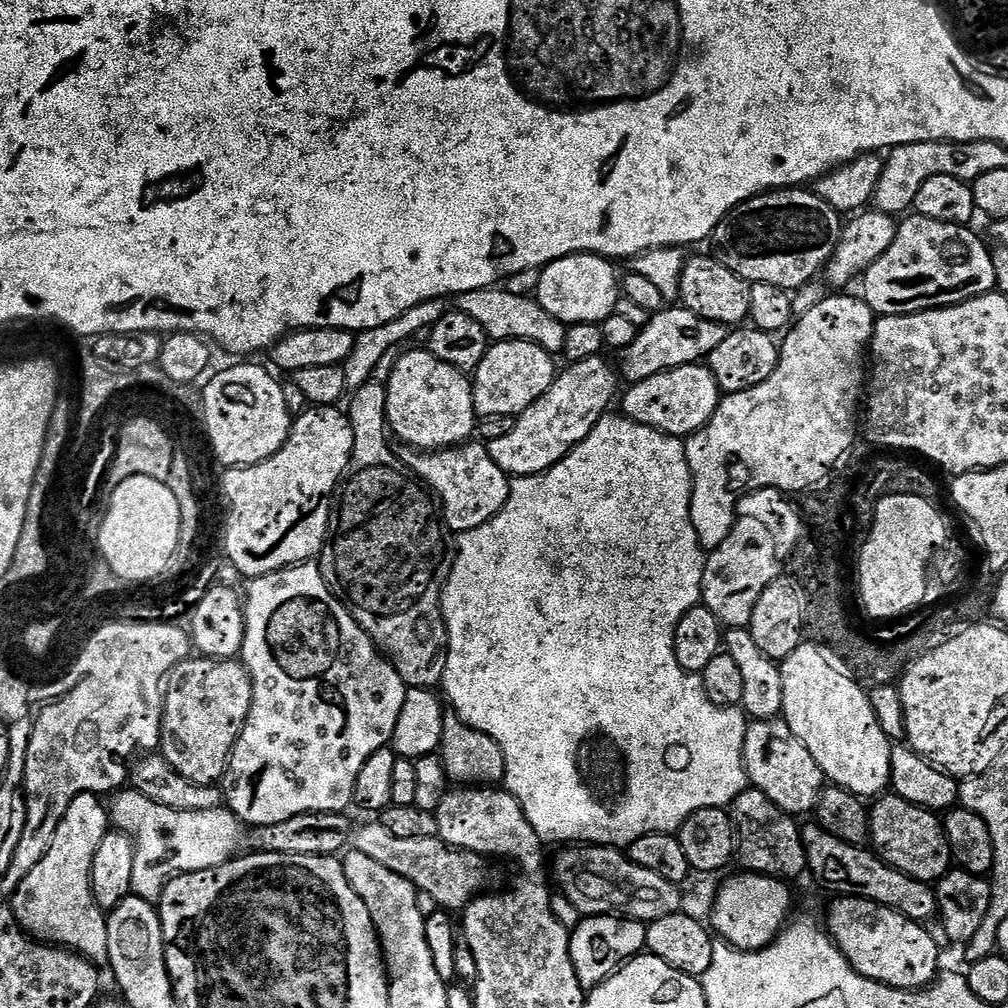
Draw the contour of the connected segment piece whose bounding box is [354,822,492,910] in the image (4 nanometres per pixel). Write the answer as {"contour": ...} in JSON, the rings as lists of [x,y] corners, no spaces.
{"contour":[[[372,822],[365,828],[357,827],[354,832],[355,851],[370,854],[374,862],[386,866],[386,870],[394,870],[394,874],[402,874],[417,892],[425,892],[440,904],[441,909],[463,910],[485,891],[484,888],[492,880],[492,868],[489,857],[479,856],[476,852],[463,852],[461,848],[451,848],[445,840],[431,836],[430,838],[398,838],[390,834],[386,826]]]}

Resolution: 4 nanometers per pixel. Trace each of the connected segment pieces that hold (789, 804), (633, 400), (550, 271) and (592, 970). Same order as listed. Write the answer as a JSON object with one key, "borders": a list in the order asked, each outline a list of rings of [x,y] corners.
{"borders":[[[[782,718],[752,720],[749,723],[744,743],[744,769],[751,787],[766,794],[774,806],[797,818],[803,817],[803,812],[811,813],[815,809],[826,787],[824,771]]],[[[707,363],[687,364],[667,368],[654,378],[631,385],[624,396],[623,415],[644,426],[666,433],[667,436],[687,438],[702,430],[710,422],[714,410],[720,405],[722,393]]],[[[579,252],[578,254],[574,254],[573,256],[567,256],[566,258],[558,258],[554,262],[550,262],[546,265],[546,267],[540,269],[540,281],[538,282],[538,286],[536,287],[534,293],[534,299],[539,303],[543,310],[546,310],[546,313],[552,315],[554,319],[558,319],[565,326],[570,324],[577,324],[578,322],[590,322],[591,324],[603,324],[605,318],[607,316],[613,315],[617,311],[618,301],[622,296],[622,288],[618,283],[618,276],[616,280],[616,272],[614,269],[613,261],[603,257],[603,256],[593,256],[591,252]]],[[[619,914],[610,916],[584,916],[571,929],[570,958],[574,962],[574,974],[586,990],[597,988],[610,974],[614,974],[627,960],[641,955],[646,948],[647,927],[641,921],[625,918]]]]}

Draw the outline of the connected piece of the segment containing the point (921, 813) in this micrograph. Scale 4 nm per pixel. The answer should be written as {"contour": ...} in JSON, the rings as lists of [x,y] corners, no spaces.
{"contour":[[[895,794],[881,795],[871,805],[870,844],[880,859],[885,860],[890,867],[915,880],[941,880],[954,864],[952,847],[948,844],[941,817],[935,812],[928,812],[906,802]]]}

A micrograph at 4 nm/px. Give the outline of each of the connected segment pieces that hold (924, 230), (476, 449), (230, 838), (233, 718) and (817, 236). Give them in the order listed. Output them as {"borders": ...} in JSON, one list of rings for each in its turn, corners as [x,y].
{"borders":[[[[905,215],[897,223],[894,242],[890,242],[886,254],[879,256],[862,274],[862,299],[877,317],[901,316],[949,308],[993,291],[996,275],[992,253],[989,245],[984,245],[972,230],[962,224]]],[[[465,442],[455,448],[441,448],[439,450],[417,450],[407,446],[399,449],[398,455],[404,465],[418,478],[422,478],[425,484],[432,489],[437,500],[440,501],[440,510],[444,514],[444,520],[448,523],[448,529],[453,534],[469,532],[494,518],[506,506],[506,498],[510,494],[510,477],[490,458],[487,447],[480,442]]],[[[131,786],[117,791],[111,800],[110,820],[115,831],[125,832],[136,845],[132,891],[143,900],[159,901],[173,876],[222,866],[241,851],[246,840],[245,825],[224,806],[193,812],[174,810],[146,798]]],[[[193,655],[168,673],[159,751],[192,784],[219,785],[251,705],[252,679],[246,665],[236,658],[213,660],[211,656]]],[[[804,186],[794,188],[777,188],[771,192],[762,192],[759,196],[751,196],[742,202],[712,231],[710,237],[711,251],[716,259],[723,262],[727,268],[734,270],[749,284],[765,284],[778,286],[788,292],[795,293],[806,284],[811,284],[816,276],[825,271],[828,259],[840,241],[842,231],[841,213],[834,211],[822,198],[816,196],[815,191]]]]}

